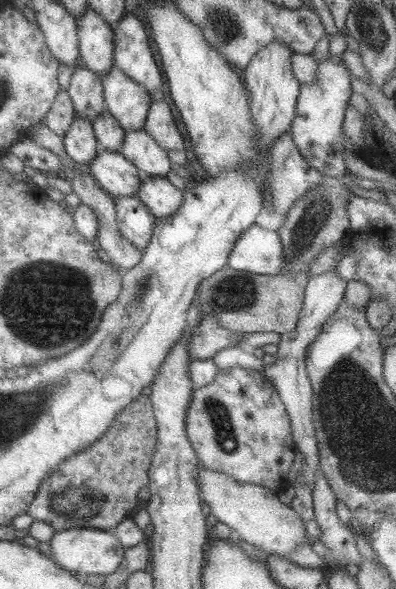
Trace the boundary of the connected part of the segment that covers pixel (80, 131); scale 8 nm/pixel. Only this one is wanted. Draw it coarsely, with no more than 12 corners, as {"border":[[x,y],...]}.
{"border":[[77,114],[64,137],[72,160],[88,166],[102,149],[93,122]]}

